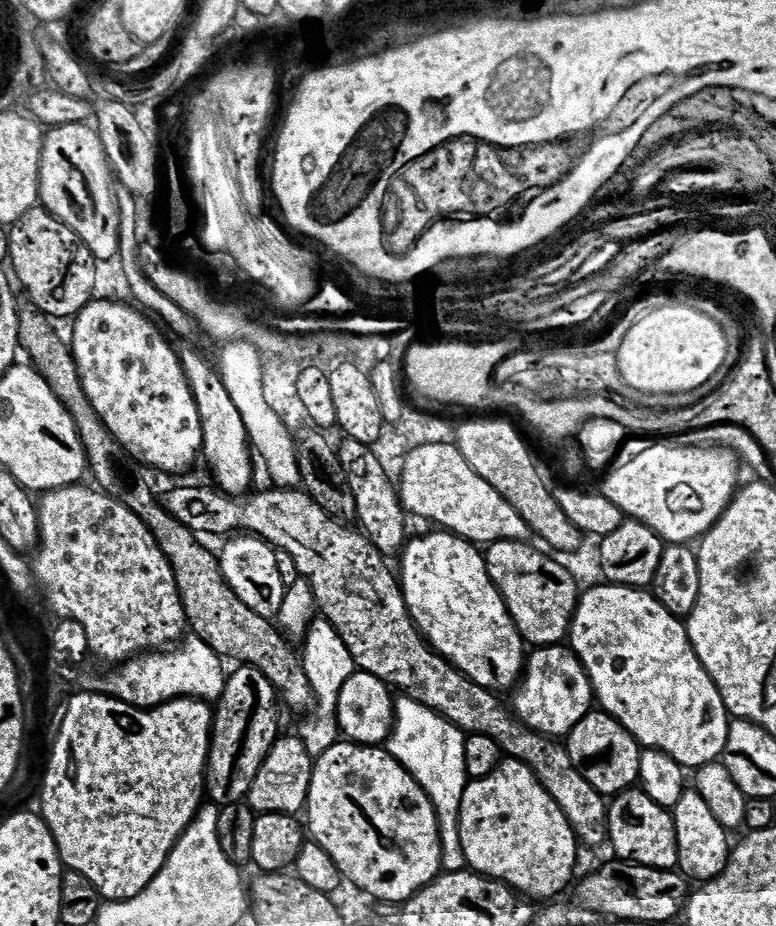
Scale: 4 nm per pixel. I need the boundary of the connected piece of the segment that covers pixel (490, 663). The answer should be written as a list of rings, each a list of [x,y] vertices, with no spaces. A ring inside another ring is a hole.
[[[431,530],[424,536],[409,539],[399,557],[398,579],[404,590],[406,606],[424,639],[445,656],[460,672],[465,672],[478,686],[501,690],[515,689],[526,663],[526,641],[520,635],[512,616],[488,573],[485,553],[477,545],[447,530]]]

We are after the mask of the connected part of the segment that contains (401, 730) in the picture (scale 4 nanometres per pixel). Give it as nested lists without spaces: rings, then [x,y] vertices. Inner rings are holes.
[[[402,696],[395,701],[393,729],[389,733],[386,750],[422,786],[435,808],[440,826],[440,847],[443,850],[441,869],[444,872],[463,872],[467,869],[460,834],[462,794],[468,781],[466,740],[467,735],[460,728],[417,700]]]

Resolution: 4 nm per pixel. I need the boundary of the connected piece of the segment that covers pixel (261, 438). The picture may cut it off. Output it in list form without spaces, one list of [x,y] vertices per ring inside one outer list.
[[[229,341],[223,345],[222,355],[216,359],[220,377],[232,397],[242,422],[246,422],[248,439],[257,457],[264,459],[264,468],[272,475],[271,483],[278,488],[301,487],[298,458],[295,457],[294,433],[284,424],[282,418],[274,412],[264,395],[263,374],[266,369],[262,354],[252,344],[244,341]]]

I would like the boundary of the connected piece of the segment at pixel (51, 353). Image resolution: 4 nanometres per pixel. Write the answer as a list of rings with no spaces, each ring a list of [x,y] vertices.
[[[24,306],[20,308],[18,318],[18,334],[23,355],[30,361],[33,368],[58,394],[62,406],[74,418],[74,426],[82,438],[82,446],[88,455],[88,472],[93,476],[95,487],[122,502],[154,534],[162,554],[170,562],[174,570],[176,585],[182,598],[182,606],[186,610],[191,635],[197,636],[215,650],[217,655],[229,660],[238,660],[241,665],[256,667],[270,680],[276,688],[279,699],[289,704],[296,712],[307,713],[316,704],[315,692],[310,686],[310,679],[304,669],[301,653],[291,648],[289,637],[271,619],[254,614],[250,607],[235,594],[220,569],[217,553],[211,552],[197,533],[191,532],[178,518],[168,513],[163,503],[156,501],[156,484],[152,481],[153,473],[144,466],[130,465],[124,447],[108,432],[108,427],[98,418],[98,410],[90,406],[90,398],[86,398],[86,390],[82,386],[82,378],[78,374],[78,366],[72,357],[71,347],[60,341],[56,333],[57,325],[37,308]]]

